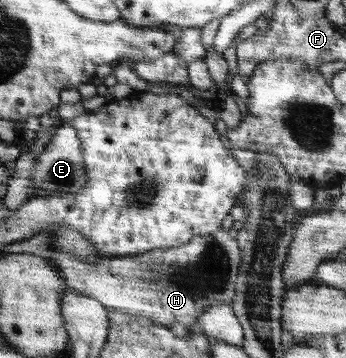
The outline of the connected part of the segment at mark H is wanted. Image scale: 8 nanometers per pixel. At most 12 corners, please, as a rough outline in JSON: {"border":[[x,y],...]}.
{"border":[[227,230],[175,249],[79,260],[67,286],[106,309],[191,333],[232,304],[242,250]]}

